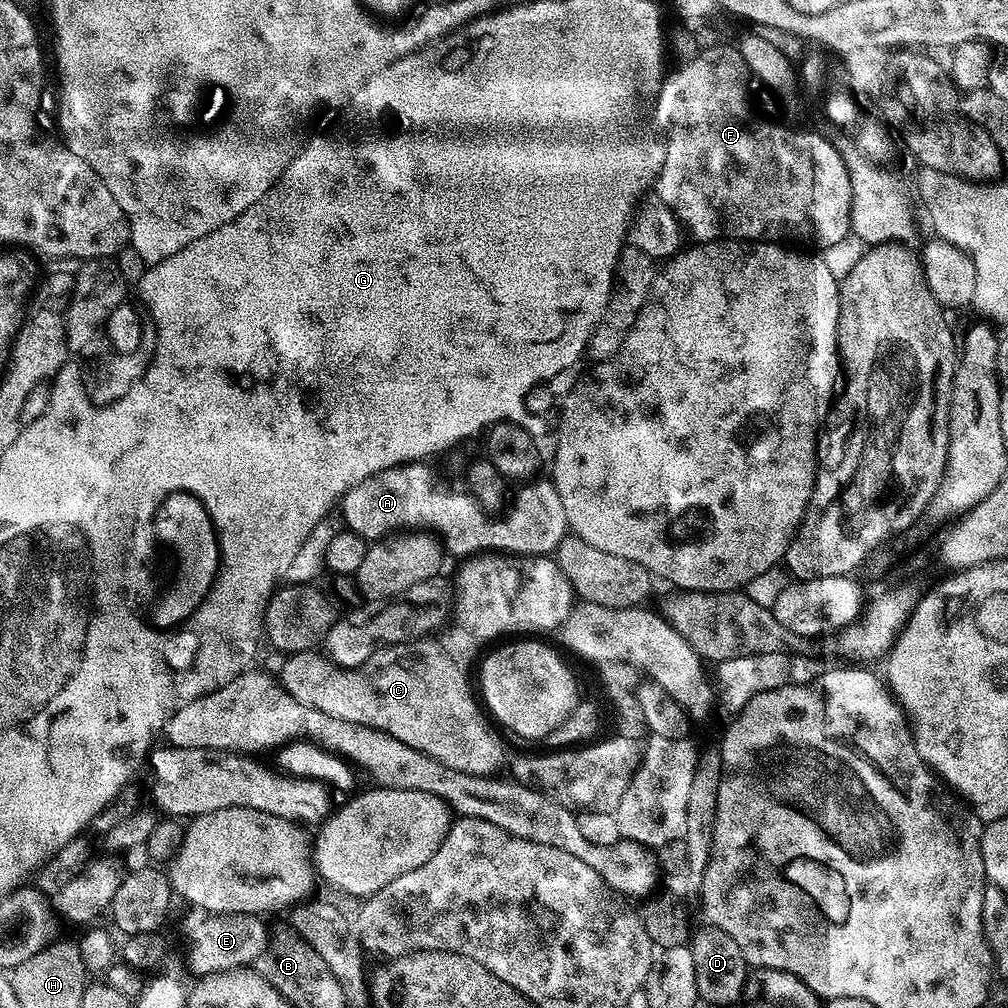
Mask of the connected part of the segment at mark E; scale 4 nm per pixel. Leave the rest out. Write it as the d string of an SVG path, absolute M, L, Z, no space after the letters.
M221 913L202 918L204 919L190 925L186 930L190 935L186 946L186 968L194 978L249 967L267 948L270 934L259 915Z

